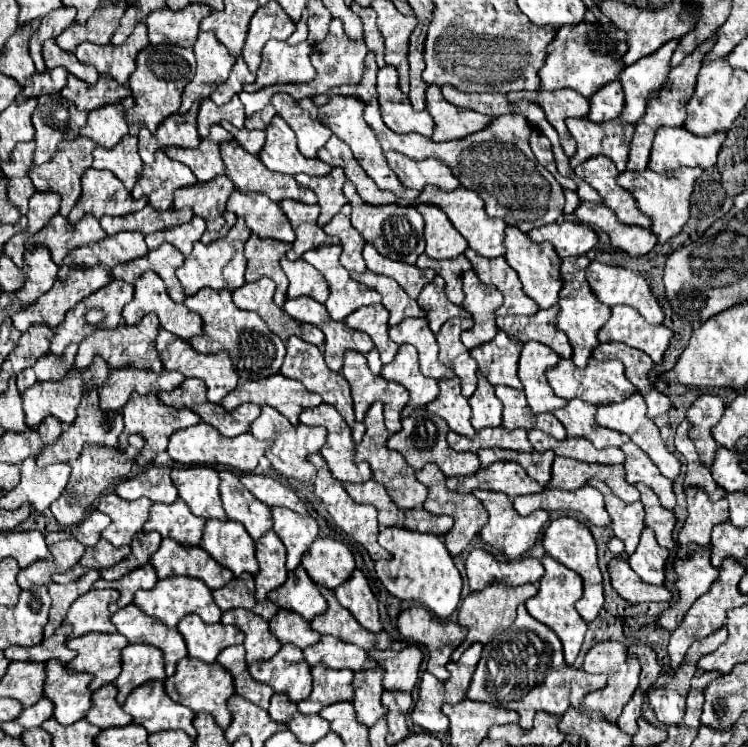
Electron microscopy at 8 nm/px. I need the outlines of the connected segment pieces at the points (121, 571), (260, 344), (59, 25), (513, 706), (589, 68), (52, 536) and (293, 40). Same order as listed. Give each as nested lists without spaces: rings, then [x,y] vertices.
[[[141,533],[133,539],[131,543],[131,555],[117,563],[113,569],[107,569],[105,573],[101,573],[103,579],[107,581],[115,581],[115,579],[121,579],[123,575],[131,573],[133,569],[139,569],[143,565],[149,563],[149,557],[159,549],[161,545],[161,535],[159,533]]]
[[[201,289],[201,293],[187,297],[185,305],[191,311],[199,313],[203,319],[203,335],[189,341],[197,353],[209,355],[209,353],[227,351],[241,381],[259,381],[259,379],[267,379],[267,377],[279,373],[279,367],[285,357],[283,341],[275,333],[269,331],[269,327],[257,313],[251,311],[249,315],[237,315],[237,313],[245,313],[245,311],[241,311],[233,305],[229,291],[217,293],[213,289]]]
[[[65,7],[57,9],[41,19],[37,33],[31,37],[31,59],[39,73],[45,71],[45,63],[43,63],[43,55],[41,55],[43,43],[47,39],[55,39],[57,35],[61,35],[73,23],[73,19],[75,19],[75,9],[65,9]]]
[[[519,605],[515,623],[497,639],[485,645],[481,661],[471,679],[467,699],[483,701],[501,709],[519,713],[519,727],[531,729],[537,711],[563,715],[569,707],[581,709],[587,693],[605,687],[605,677],[589,675],[583,669],[565,665],[559,637],[539,621],[535,621],[525,605]]]
[[[609,21],[599,27],[593,23],[579,23],[567,29],[559,29],[553,41],[547,45],[545,63],[539,69],[541,87],[539,91],[555,91],[555,89],[575,89],[583,97],[591,97],[601,85],[619,79],[621,65],[617,65],[617,53],[625,49],[625,33],[621,29],[613,29]]]
[[[91,511],[89,517],[81,525],[73,525],[69,529],[49,533],[45,539],[47,539],[47,545],[53,545],[53,543],[59,543],[59,541],[65,541],[65,539],[77,539],[85,547],[93,547],[93,545],[97,545],[97,541],[101,539],[101,533],[105,531],[105,527],[109,523],[111,521],[109,521],[109,517],[105,513]]]
[[[307,15],[301,17],[301,21],[297,23],[295,33],[287,39],[287,43],[289,43],[289,45],[299,45],[299,43],[305,41],[305,39],[307,39]]]

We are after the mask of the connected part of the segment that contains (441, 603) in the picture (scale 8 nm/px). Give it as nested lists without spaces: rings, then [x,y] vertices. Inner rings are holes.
[[[385,527],[379,533],[379,543],[391,555],[389,561],[381,559],[375,563],[377,579],[385,585],[385,589],[401,601],[413,601],[425,607],[441,621],[449,619],[449,615],[459,603],[463,579],[457,567],[453,565],[453,557],[445,549],[443,539],[431,533],[417,533],[401,527]]]

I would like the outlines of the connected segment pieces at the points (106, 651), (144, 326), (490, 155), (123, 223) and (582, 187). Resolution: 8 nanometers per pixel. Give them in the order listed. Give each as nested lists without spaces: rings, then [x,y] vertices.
[[[89,633],[77,639],[69,639],[67,649],[77,651],[77,655],[67,665],[67,669],[71,673],[93,675],[89,689],[97,691],[101,685],[113,683],[121,673],[121,649],[127,645],[129,641],[119,633]]]
[[[149,313],[143,317],[141,325],[129,327],[123,325],[121,329],[97,329],[95,333],[91,333],[89,337],[85,337],[85,341],[81,341],[79,345],[79,353],[75,357],[75,369],[87,369],[93,361],[93,357],[103,357],[107,361],[107,365],[111,369],[125,369],[125,367],[135,367],[141,371],[155,371],[161,373],[161,359],[155,351],[155,337],[159,333],[159,319]]]
[[[367,53],[365,57],[365,77],[361,81],[361,85],[353,87],[353,85],[343,85],[343,87],[333,87],[327,95],[317,95],[313,97],[313,105],[321,107],[325,105],[325,101],[329,101],[333,95],[355,95],[365,103],[365,121],[367,125],[375,131],[377,141],[381,145],[383,151],[399,151],[403,155],[407,155],[409,159],[439,159],[443,161],[451,173],[459,179],[461,187],[475,191],[477,195],[481,195],[481,199],[485,201],[485,211],[489,217],[499,217],[503,219],[507,225],[515,225],[519,227],[523,233],[529,233],[533,227],[543,227],[549,223],[555,223],[561,215],[563,215],[563,205],[565,205],[565,197],[563,197],[563,189],[561,185],[555,181],[555,177],[537,163],[535,155],[529,149],[529,135],[531,135],[531,125],[525,121],[525,117],[521,115],[501,115],[501,117],[493,117],[493,121],[463,139],[455,139],[449,143],[433,143],[427,137],[419,135],[419,133],[405,133],[405,135],[397,135],[393,131],[389,131],[385,127],[385,123],[381,121],[381,111],[377,105],[377,63],[375,63],[375,55]]]
[[[151,205],[143,207],[141,211],[125,217],[101,217],[101,227],[105,229],[107,235],[117,235],[121,231],[139,231],[143,235],[171,229],[183,223],[189,223],[193,217],[191,209],[181,209],[181,211],[155,211]]]
[[[579,181],[577,183],[577,193],[579,193],[579,197],[583,199],[583,201],[591,201],[591,203],[601,203],[601,197],[597,195],[597,191],[591,187],[591,185],[587,185],[585,181]]]

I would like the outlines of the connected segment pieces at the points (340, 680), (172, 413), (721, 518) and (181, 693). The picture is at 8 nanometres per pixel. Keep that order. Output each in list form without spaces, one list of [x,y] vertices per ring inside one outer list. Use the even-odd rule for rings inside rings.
[[[313,667],[313,691],[307,701],[301,701],[299,711],[303,715],[315,715],[323,707],[341,703],[341,701],[353,701],[353,671],[349,669],[325,669],[325,667]]]
[[[133,395],[133,397],[129,399],[129,403],[125,405],[123,419],[125,419],[125,429],[123,429],[123,433],[119,435],[119,451],[123,451],[123,449],[127,447],[127,437],[129,437],[129,435],[133,435],[133,433],[141,435],[143,441],[145,441],[145,447],[143,447],[143,451],[141,451],[139,457],[137,457],[137,465],[139,465],[141,469],[145,469],[145,467],[155,459],[157,453],[161,453],[161,451],[167,449],[169,437],[171,437],[175,431],[187,429],[187,427],[191,427],[191,425],[201,423],[201,419],[199,419],[193,411],[189,411],[189,409],[169,409],[167,405],[161,405],[161,401],[157,399],[157,395]]]
[[[687,489],[685,493],[687,493],[687,519],[677,537],[677,541],[679,541],[677,557],[679,559],[689,557],[693,543],[707,547],[711,529],[719,523],[729,521],[729,511],[727,511],[725,499],[711,503],[703,489]]]
[[[185,657],[185,659],[181,659],[181,661],[177,663],[175,675],[167,677],[163,685],[165,685],[165,693],[167,693],[173,701],[177,701],[177,703],[193,709],[195,713],[205,711],[205,713],[213,715],[213,717],[215,717],[215,723],[221,725],[221,729],[225,729],[225,727],[229,725],[231,717],[229,717],[229,711],[227,711],[225,701],[227,701],[235,691],[233,691],[233,679],[231,679],[229,671],[225,671],[219,663],[209,665],[209,663],[203,663],[203,661]]]

